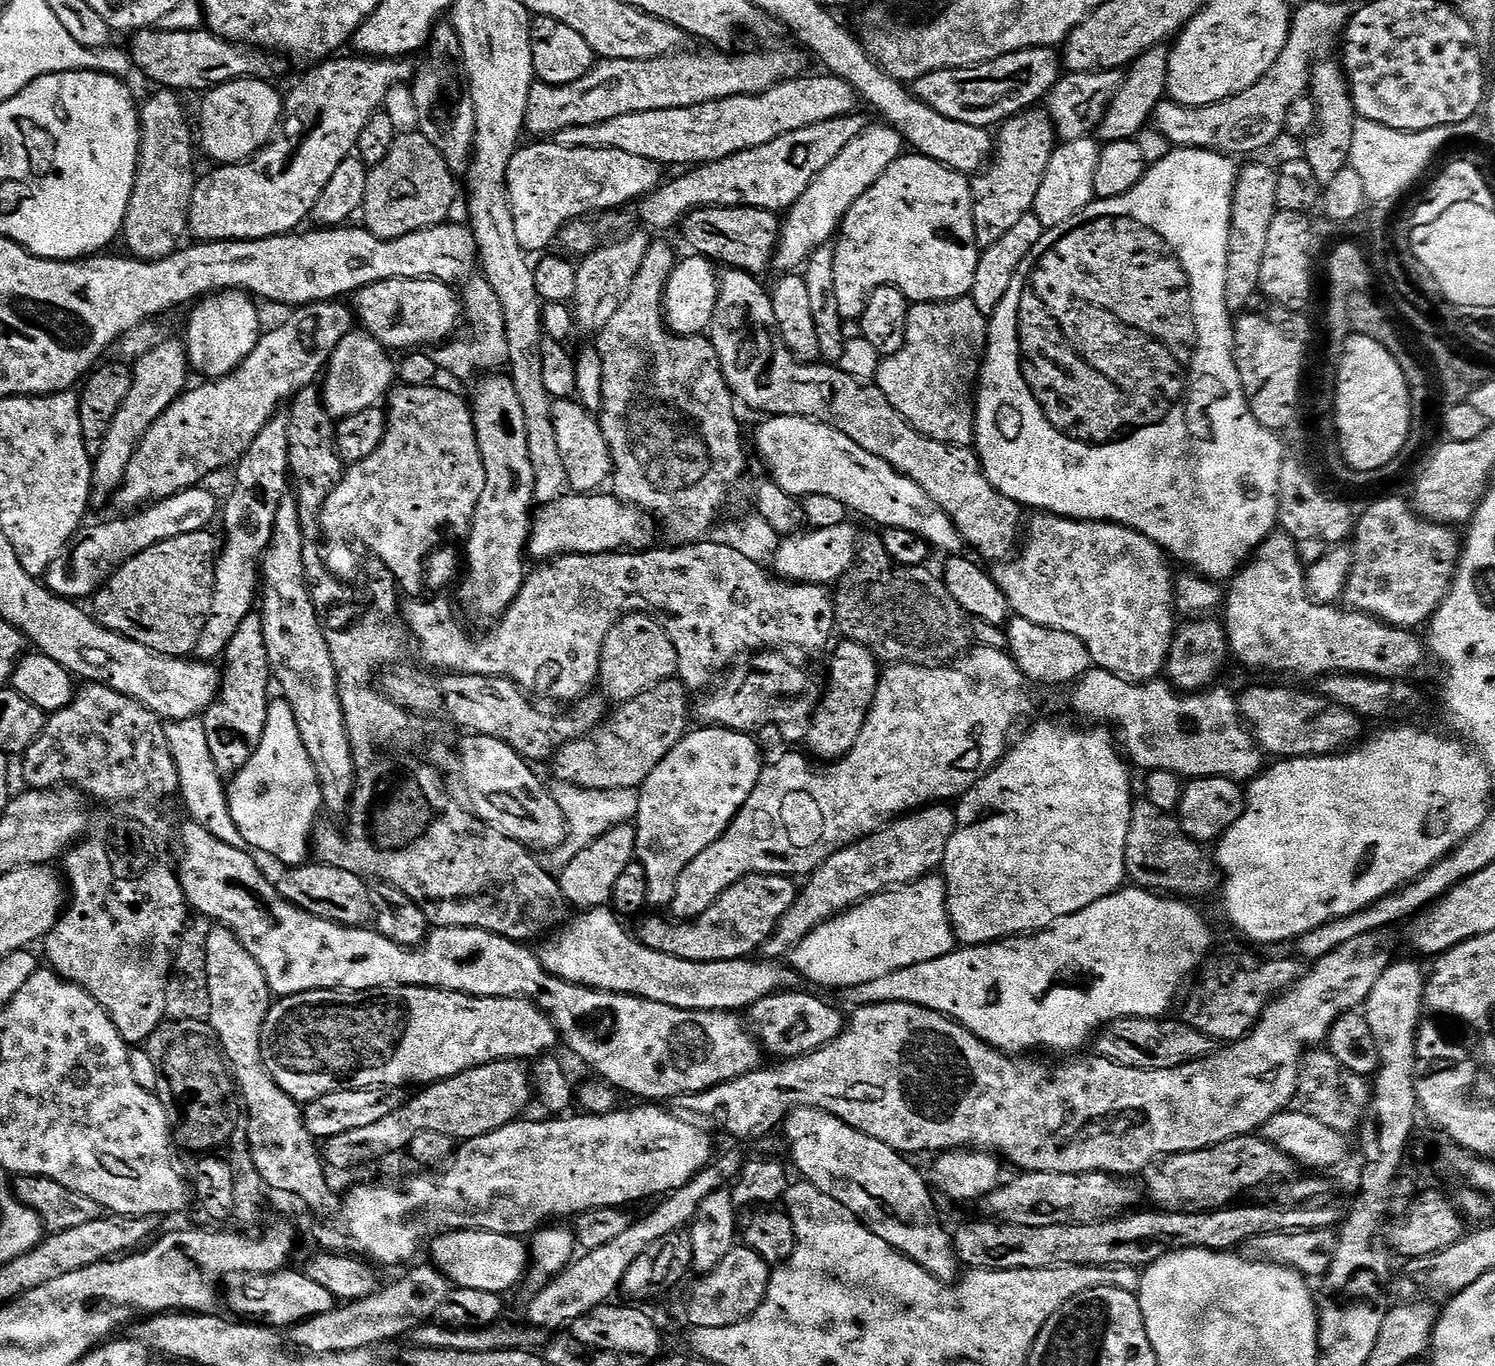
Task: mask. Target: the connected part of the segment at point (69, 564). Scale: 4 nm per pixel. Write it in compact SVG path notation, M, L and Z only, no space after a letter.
M208 486L175 492L173 496L168 496L145 510L125 515L128 516L125 520L108 520L105 524L89 523L81 527L74 543L68 544L66 550L58 554L54 566L50 566L46 577L47 588L63 600L75 601L80 598L76 596L91 598L104 587L104 581L121 564L125 564L142 550L170 538L178 538L178 534L194 534L211 529L215 520L217 523L222 504L221 501L216 501L216 496L210 489L204 487Z

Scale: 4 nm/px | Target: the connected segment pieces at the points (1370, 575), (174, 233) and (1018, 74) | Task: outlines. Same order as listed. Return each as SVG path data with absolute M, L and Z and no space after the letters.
M1388 496L1385 500L1376 500L1364 513L1359 513L1358 519L1354 524L1354 531L1350 537L1350 547L1352 550L1352 565L1348 581L1344 587L1343 603L1353 612L1365 612L1368 616L1376 620L1382 620L1384 623L1395 628L1407 628L1409 630L1420 630L1420 627L1427 625L1431 621L1432 615L1440 609L1440 603L1443 602L1448 593L1452 591L1452 579L1456 577L1456 565L1460 562L1460 550L1462 547L1462 536L1455 527L1446 524L1436 524L1432 520L1426 520L1411 503L1408 504L1400 496Z
M156 90L156 93L149 98L148 101L139 105L140 110L140 166L136 169L136 185L132 191L130 198L130 206L126 210L126 218L124 219L124 226L122 229L122 241L129 248L127 251L131 253L135 259L155 262L158 260L165 260L167 256L171 256L173 252L181 247L182 241L180 239L186 236L188 232L188 215L190 214L190 202L194 198L194 186L198 179L198 171L196 172L196 160L192 155L198 152L197 145L194 143L194 128L188 125L188 112L184 109L181 93L173 92L171 90Z
M1027 48L974 66L934 70L911 81L910 91L942 118L992 130L1019 112L1039 105L1036 103L1047 97L1061 75L1062 56L1056 48Z

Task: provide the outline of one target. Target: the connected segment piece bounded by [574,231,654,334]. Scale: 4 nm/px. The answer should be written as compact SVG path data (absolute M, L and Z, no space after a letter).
M632 232L621 240L605 242L576 264L578 290L574 301L574 315L581 329L585 328L592 334L599 333L609 317L616 313L646 258L648 247L654 243L653 237L648 237L649 233L644 232Z

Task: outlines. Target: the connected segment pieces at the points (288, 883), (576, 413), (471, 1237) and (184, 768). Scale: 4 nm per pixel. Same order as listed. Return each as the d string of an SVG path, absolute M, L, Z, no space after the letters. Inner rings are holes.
M305 862L289 867L285 872L288 873L278 880L280 893L304 912L323 920L332 920L335 924L345 924L348 928L367 925L373 919L372 893L365 877L319 862Z
M553 400L554 434L558 437L558 451L562 453L562 466L566 466L568 488L576 494L592 494L609 483L614 471L610 446L599 419L588 412L579 400Z
M471 1228L439 1233L431 1244L431 1263L442 1275L448 1277L455 1287L466 1290L490 1290L508 1294L519 1280L525 1279L530 1267L529 1245L518 1236L479 1232Z
M192 717L184 720L173 720L165 723L164 733L170 745L170 752L174 757L174 764L178 768L178 778L180 784L179 797L184 800L186 808L195 823L210 830L219 841L226 842L228 846L235 849L245 849L247 844L242 837L242 832L234 822L233 815L230 814L227 789L214 765L214 760L210 753L210 744L206 739L206 730L203 719Z

